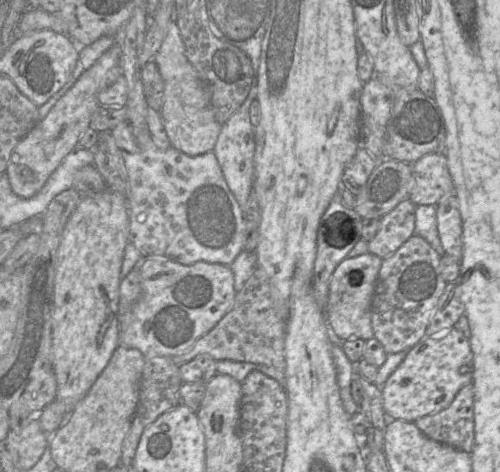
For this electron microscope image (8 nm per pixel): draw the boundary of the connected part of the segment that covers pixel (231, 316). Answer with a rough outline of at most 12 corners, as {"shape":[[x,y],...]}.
{"shape":[[257,267],[233,308],[178,365],[201,354],[285,370],[290,299]]}

